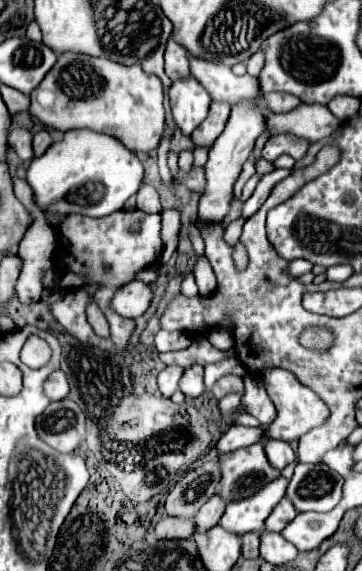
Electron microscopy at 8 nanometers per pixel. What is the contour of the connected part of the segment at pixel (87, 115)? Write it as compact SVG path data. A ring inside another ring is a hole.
M62 53L54 71L42 79L40 87L30 95L30 113L50 129L92 129L120 137L124 145L138 151L152 151L158 147L164 131L164 93L156 75L144 73L140 65L122 65L104 57L92 57L82 53ZM40 91L52 91L56 99L54 107L46 109L38 103Z

